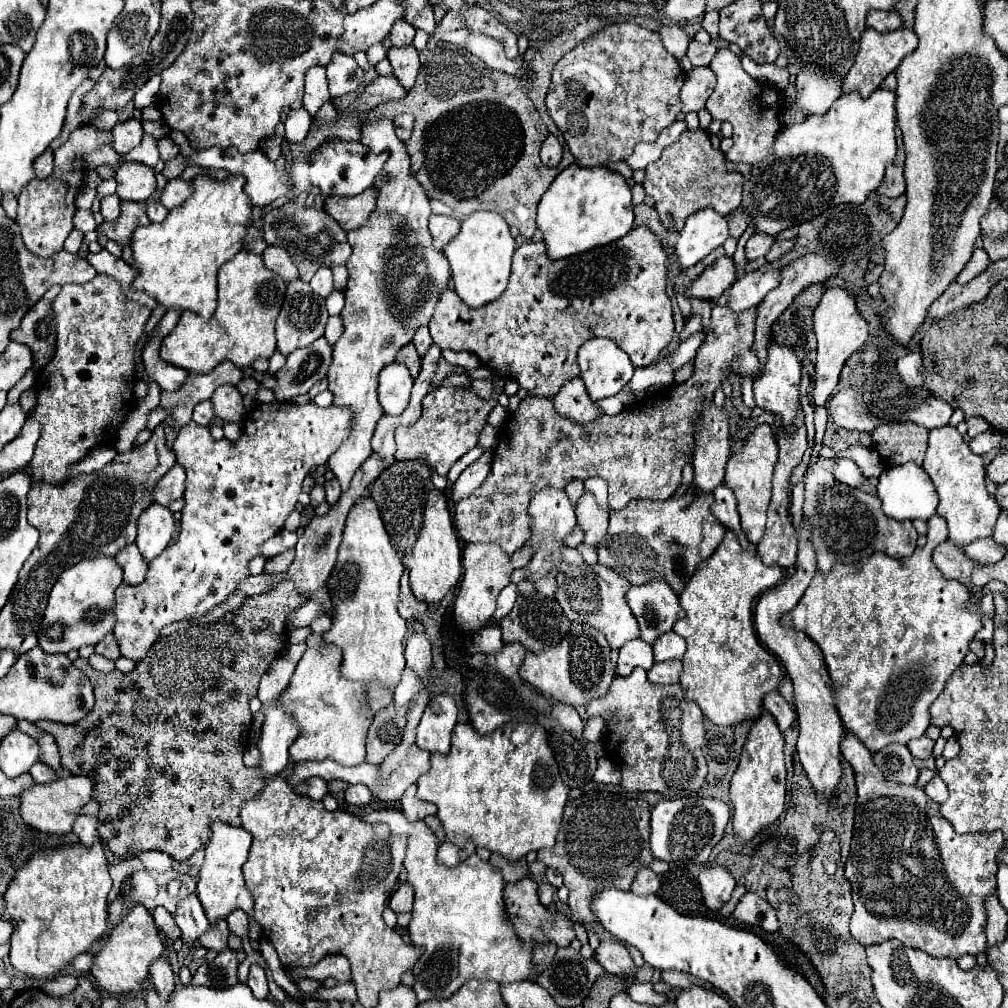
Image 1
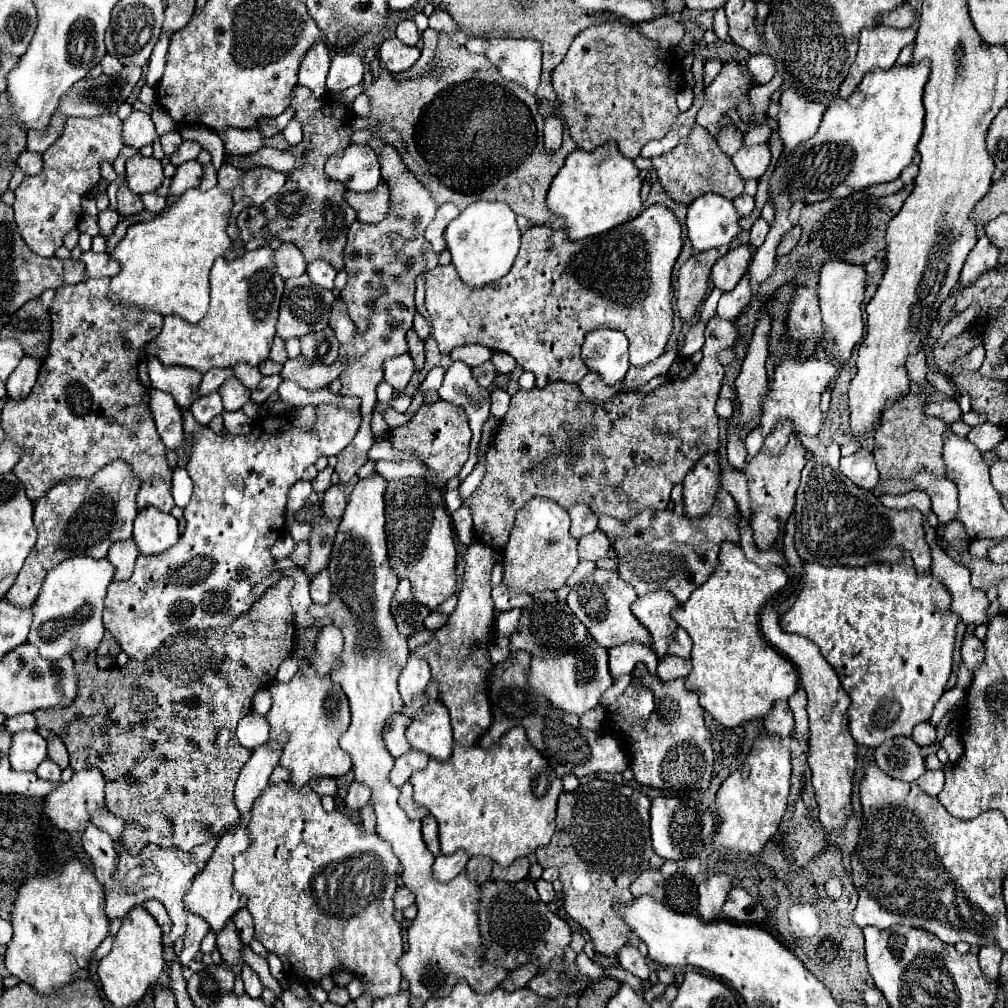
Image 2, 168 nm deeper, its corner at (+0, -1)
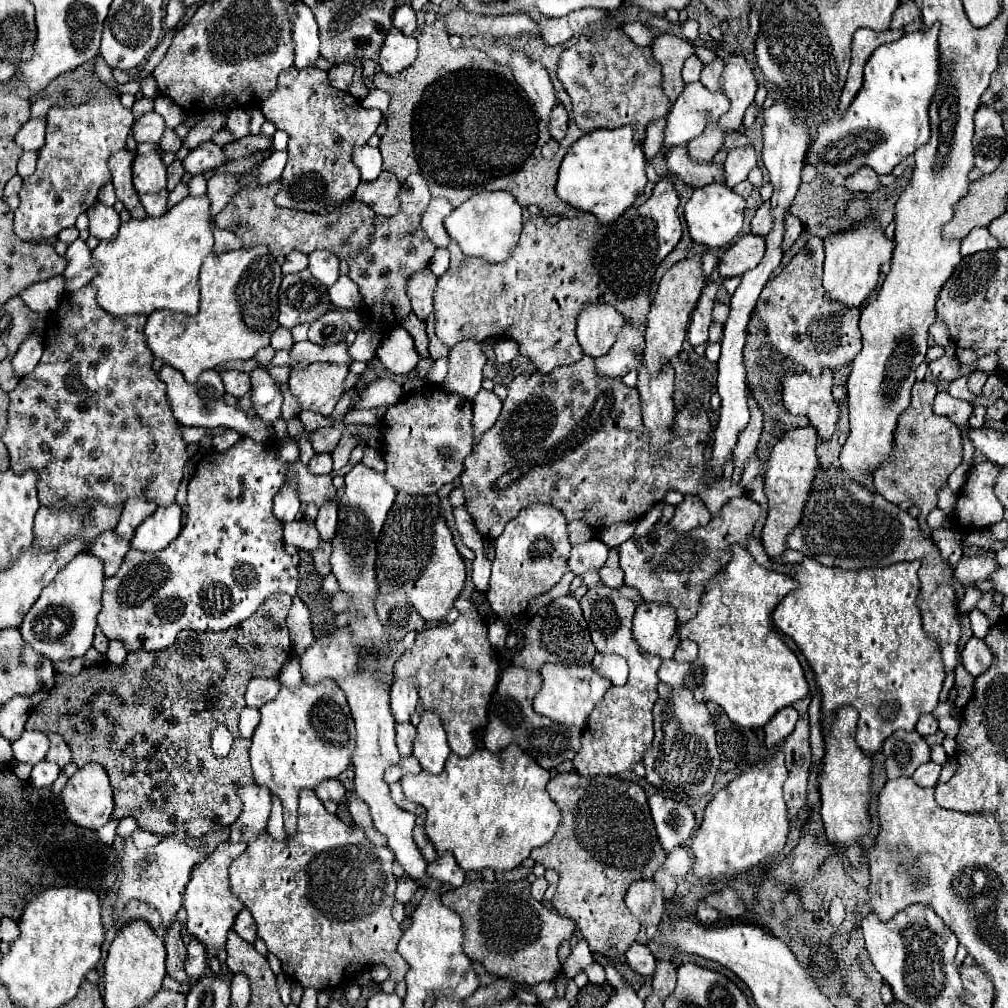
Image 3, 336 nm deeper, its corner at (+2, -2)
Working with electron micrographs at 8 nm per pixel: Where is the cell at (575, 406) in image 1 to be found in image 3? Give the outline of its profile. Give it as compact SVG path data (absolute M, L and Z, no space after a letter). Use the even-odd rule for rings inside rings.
M625 324L611 352L595 360L595 370L599 372L599 376L623 378L629 370L637 366L639 350L643 350L643 328Z

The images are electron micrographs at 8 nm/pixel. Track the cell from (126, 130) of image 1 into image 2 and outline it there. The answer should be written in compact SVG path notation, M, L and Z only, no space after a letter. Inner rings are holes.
M133 111L123 123L125 123L123 125L125 145L141 149L143 145L149 145L149 143L153 143L157 139L155 125L151 121L151 115L147 115L147 113Z

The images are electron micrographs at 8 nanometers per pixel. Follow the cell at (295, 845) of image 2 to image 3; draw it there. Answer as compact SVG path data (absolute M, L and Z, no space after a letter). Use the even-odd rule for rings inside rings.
M303 790L299 794L299 824L295 836L277 842L265 830L251 840L247 850L229 866L231 892L251 910L257 924L257 936L267 944L269 952L281 960L283 972L293 980L299 978L303 988L323 990L327 986L348 984L358 973L375 964L385 964L391 980L401 982L409 966L397 954L401 928L391 918L397 884L393 860L395 856L389 848L371 844L359 826L345 826L323 808L323 802L313 790Z

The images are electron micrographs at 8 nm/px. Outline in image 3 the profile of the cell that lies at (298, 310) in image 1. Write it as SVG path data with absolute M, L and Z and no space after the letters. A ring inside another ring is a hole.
M305 268L299 274L287 274L279 288L279 326L293 328L313 322L331 310L329 294L319 280Z

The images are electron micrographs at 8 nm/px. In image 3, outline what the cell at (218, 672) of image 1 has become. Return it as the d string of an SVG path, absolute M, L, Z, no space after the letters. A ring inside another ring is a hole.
M279 592L279 596L269 596L255 612L255 616L243 620L243 624L237 624L235 628L229 628L225 632L193 632L193 630L183 630L175 644L161 650L161 652L129 652L127 654L127 660L121 668L115 668L113 664L103 662L101 664L95 664L95 666L89 666L89 668L83 668L77 676L67 676L67 674L57 674L57 684L55 688L49 692L49 696L39 702L29 718L27 718L27 724L25 724L25 730L39 730L39 732L55 732L55 734L61 734L67 742L67 746L71 748L71 754L73 754L73 762L81 768L85 764L101 764L105 768L105 772L109 774L109 780L111 780L111 788L113 788L113 800L115 800L115 808L113 808L113 814L111 818L113 820L121 820L125 816L131 816L137 820L137 826L145 832L151 832L151 834L157 834L157 836L173 836L177 832L185 832L189 838L201 838L209 832L217 832L225 826L231 826L235 820L237 820L237 814L241 812L241 800L237 798L237 788L243 786L243 784L251 784L253 782L253 772L251 772L251 762L249 762L249 746L251 742L243 740L239 736L239 730L237 730L237 724L239 724L239 712L245 708L245 690L247 690L247 684L251 678L275 678L283 664L289 660L291 656L291 640L289 640L289 630L285 626L285 618L289 614L289 608L291 608L291 596ZM213 726L227 726L229 732L233 734L233 746L231 746L231 754L225 756L225 758L217 758L213 756L211 752L211 730Z

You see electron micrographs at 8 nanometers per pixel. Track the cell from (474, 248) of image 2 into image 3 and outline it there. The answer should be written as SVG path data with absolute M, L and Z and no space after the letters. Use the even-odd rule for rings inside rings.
M503 190L479 192L445 218L445 230L451 236L451 240L459 244L463 254L471 258L481 258L489 264L499 264L507 260L511 248L515 248L515 244L519 242L521 226L523 226L521 206L509 192Z

